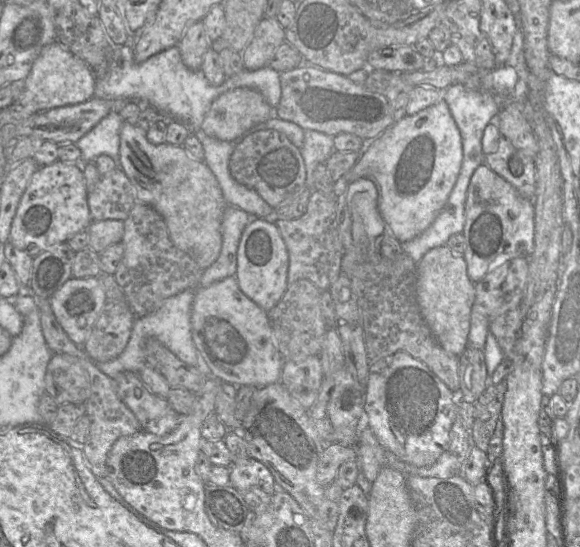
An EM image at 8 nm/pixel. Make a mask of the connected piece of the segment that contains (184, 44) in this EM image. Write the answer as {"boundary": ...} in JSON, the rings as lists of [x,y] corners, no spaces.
{"boundary":[[[203,20],[192,24],[185,31],[177,45],[185,66],[191,70],[199,70],[203,56],[210,48],[211,42],[206,33]]]}

